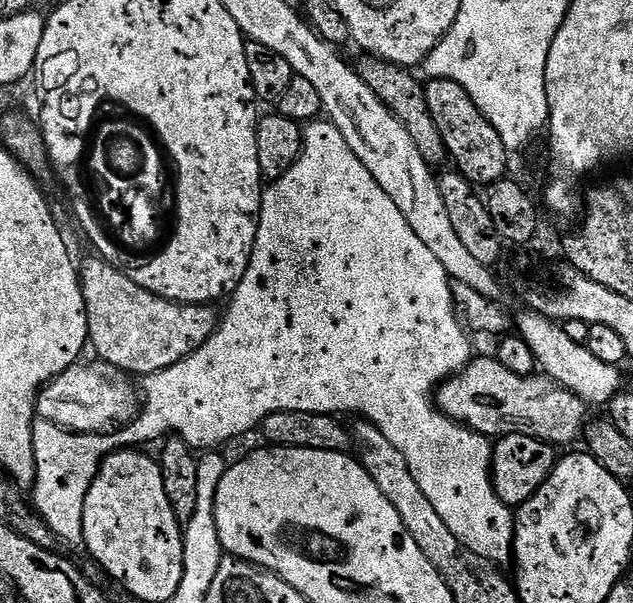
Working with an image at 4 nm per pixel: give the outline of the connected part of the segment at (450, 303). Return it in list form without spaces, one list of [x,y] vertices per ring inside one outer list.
[[[325,118],[315,119],[307,124],[310,125],[302,128],[302,153],[299,154],[298,161],[262,193],[262,209],[248,270],[240,286],[229,297],[230,309],[226,313],[224,311],[221,313],[220,323],[208,338],[208,342],[204,342],[204,346],[188,354],[188,358],[176,362],[176,366],[168,366],[162,372],[145,377],[140,384],[141,400],[138,415],[129,424],[109,434],[70,432],[47,420],[35,419],[32,430],[32,450],[36,458],[36,478],[32,485],[32,491],[34,491],[32,508],[52,530],[55,541],[62,543],[63,540],[66,544],[76,544],[76,546],[82,544],[84,502],[88,498],[88,490],[92,482],[98,477],[99,466],[112,452],[141,445],[138,444],[141,440],[159,439],[158,441],[161,441],[171,434],[180,437],[192,450],[218,448],[221,444],[226,444],[229,440],[234,440],[237,436],[252,431],[253,428],[255,431],[261,425],[264,417],[270,413],[278,413],[280,410],[300,410],[325,416],[343,414],[342,412],[358,412],[354,414],[376,425],[380,434],[384,434],[384,438],[388,438],[388,442],[392,442],[392,446],[396,446],[396,450],[404,454],[404,462],[408,462],[408,470],[412,470],[412,478],[416,478],[416,483],[420,485],[420,490],[424,490],[428,502],[432,502],[436,514],[444,518],[444,526],[448,526],[448,530],[456,534],[456,538],[465,548],[472,550],[472,554],[480,554],[480,558],[497,566],[506,566],[511,563],[514,554],[516,516],[511,505],[500,502],[500,498],[494,493],[494,484],[490,481],[491,441],[481,436],[479,432],[473,432],[463,424],[456,424],[453,420],[449,420],[437,408],[435,390],[438,385],[448,377],[455,376],[472,359],[469,340],[471,337],[462,325],[457,308],[454,306],[454,295],[450,290],[451,278],[444,270],[444,266],[440,266],[437,258],[429,252],[428,246],[424,246],[424,242],[416,238],[412,226],[408,226],[408,218],[400,214],[396,202],[392,202],[392,198],[380,189],[372,174],[368,174],[364,162],[360,162],[360,158],[356,158],[356,154],[348,150],[348,142],[344,142],[344,134],[340,134],[340,130],[336,130],[336,126]]]

